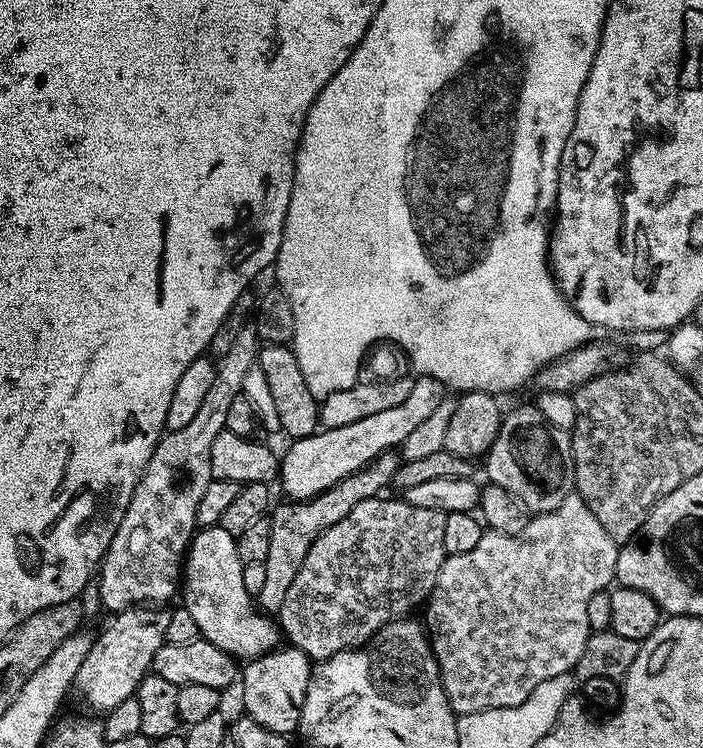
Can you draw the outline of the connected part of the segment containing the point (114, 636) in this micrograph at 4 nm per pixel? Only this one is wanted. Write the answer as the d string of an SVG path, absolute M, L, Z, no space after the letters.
M137 606L125 612L115 613L112 621L99 633L95 633L90 654L86 662L78 669L74 685L75 695L80 695L96 714L107 714L118 702L136 695L136 688L144 680L146 673L154 662L154 654L165 644L166 626L163 622L156 624L156 616L151 607Z

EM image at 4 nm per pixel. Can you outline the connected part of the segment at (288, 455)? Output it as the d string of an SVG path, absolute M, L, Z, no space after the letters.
M417 375L412 382L410 395L390 410L382 410L378 414L370 414L370 418L361 418L358 422L350 422L350 426L338 426L337 428L325 428L316 431L313 436L307 436L301 440L292 440L284 456L279 457L280 470L278 473L278 485L285 492L287 499L292 502L309 500L318 494L325 492L330 486L342 482L350 474L362 470L374 458L381 456L383 452L399 449L401 444L410 438L411 432L422 423L425 418L430 418L438 406L446 402L446 389L441 380L435 380L429 376Z

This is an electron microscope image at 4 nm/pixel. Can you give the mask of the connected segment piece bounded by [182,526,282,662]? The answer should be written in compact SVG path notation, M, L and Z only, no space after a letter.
M222 527L200 528L193 535L191 544L188 545L186 563L182 568L182 607L190 610L194 622L198 622L198 630L203 639L209 640L218 650L230 654L240 662L247 662L256 656L264 656L281 643L282 633L277 621L271 615L258 610L254 598L246 590L242 582L244 563L236 553L236 537Z

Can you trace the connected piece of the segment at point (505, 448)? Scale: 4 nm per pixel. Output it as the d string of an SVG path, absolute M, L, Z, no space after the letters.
M535 406L516 408L509 416L507 413L501 419L496 440L490 451L486 453L487 460L487 479L491 483L502 486L502 490L509 492L519 502L521 509L527 510L529 513L539 514L554 510L567 496L573 495L576 475L572 465L571 435L558 430L558 426L550 426L550 422L546 422L546 418L542 418L542 414Z

